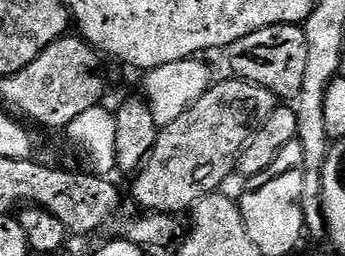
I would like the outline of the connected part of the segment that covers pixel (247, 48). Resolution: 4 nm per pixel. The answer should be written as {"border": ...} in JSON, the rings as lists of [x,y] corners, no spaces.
{"border":[[[301,24],[264,27],[245,35],[228,49],[230,69],[235,78],[268,87],[279,99],[297,98],[304,83],[304,67],[308,63],[306,30]]]}

